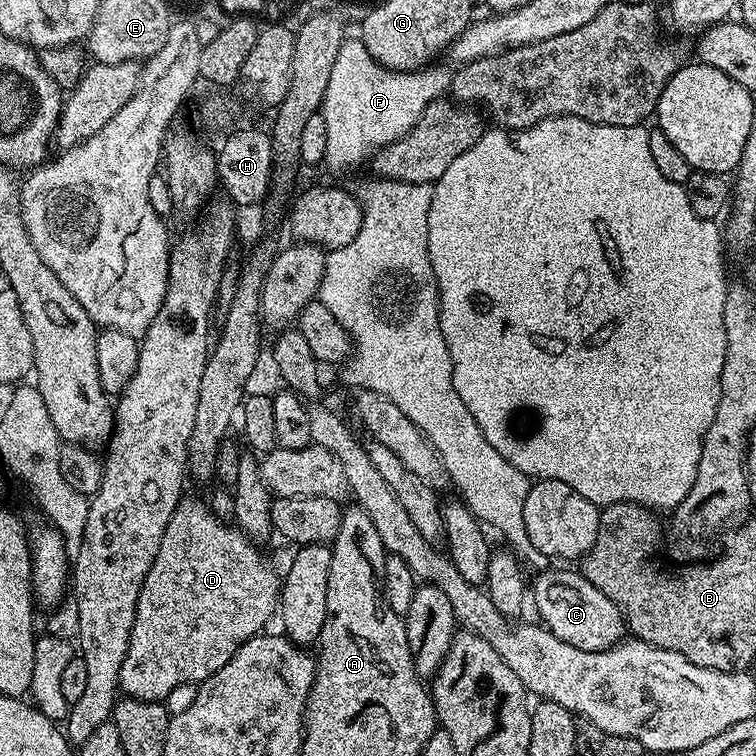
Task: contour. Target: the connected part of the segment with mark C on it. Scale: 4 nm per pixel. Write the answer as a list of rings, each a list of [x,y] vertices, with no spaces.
[[[549,566],[535,573],[536,581],[530,584],[530,600],[536,603],[539,623],[554,634],[554,638],[562,638],[562,642],[570,642],[570,646],[578,646],[578,650],[597,652],[614,647],[626,636],[626,614],[587,580],[583,571],[571,572],[568,566]]]

